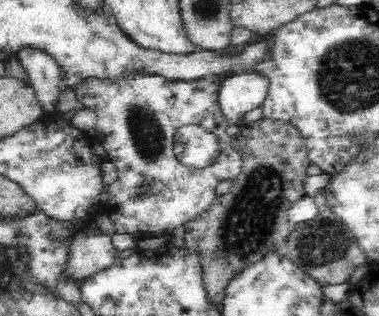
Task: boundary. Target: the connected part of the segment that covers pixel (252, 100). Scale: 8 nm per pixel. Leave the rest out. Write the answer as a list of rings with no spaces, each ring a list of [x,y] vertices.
[[[233,73],[219,87],[218,105],[222,118],[229,124],[242,124],[253,109],[261,105],[267,82],[253,73]]]

